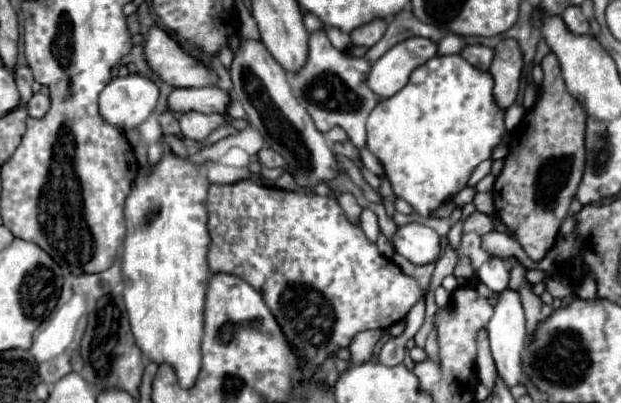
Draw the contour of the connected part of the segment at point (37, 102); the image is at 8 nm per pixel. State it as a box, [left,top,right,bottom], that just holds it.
[28,94,50,118]

